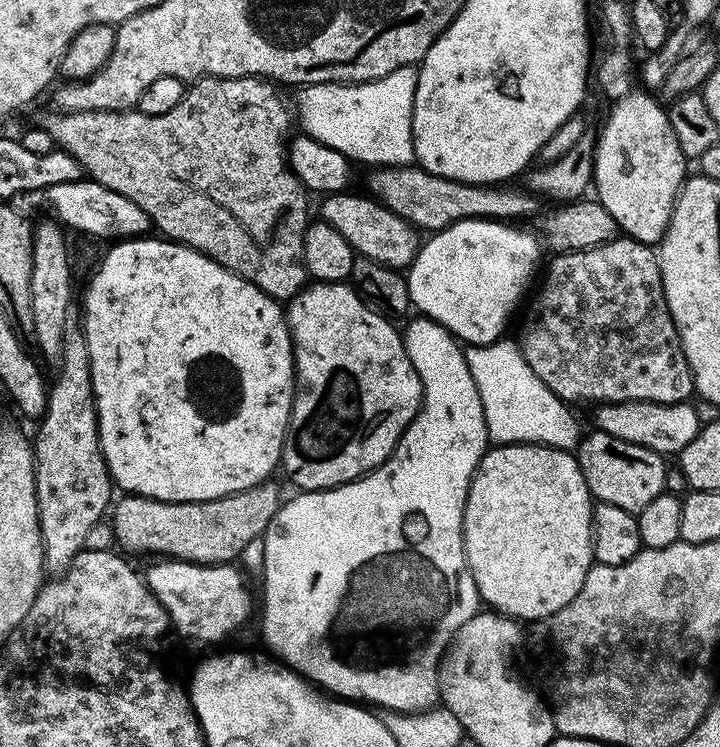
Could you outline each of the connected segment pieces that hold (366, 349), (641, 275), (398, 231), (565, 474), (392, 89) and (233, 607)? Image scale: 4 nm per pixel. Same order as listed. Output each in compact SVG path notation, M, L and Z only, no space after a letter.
M312 282L309 283L297 296L292 297L286 304L286 319L288 321L288 331L292 333L292 359L296 362L296 391L292 394L292 409L290 410L290 418L288 419L288 429L284 435L284 449L280 455L282 461L282 472L289 476L294 483L297 484L297 489L306 492L323 492L326 488L337 488L339 484L348 484L352 480L359 480L360 477L365 476L368 472L373 472L380 465L388 461L388 457L392 455L393 450L396 449L396 444L402 438L402 434L410 426L410 422L420 411L420 401L424 399L424 383L420 380L419 374L414 370L414 366L410 362L410 358L404 349L404 338L399 327L395 328L393 321L389 317L381 314L371 303L365 301L364 297L356 291L355 287L348 282Z
M617 235L615 240L607 240L605 244L599 244L593 248L587 248L581 252L562 252L551 257L548 264L548 273L544 276L544 285L536 296L536 301L528 308L528 317L524 320L524 329L520 332L518 343L520 352L526 358L530 370L550 386L550 390L560 400L569 405L576 406L579 400L593 400L593 405L621 404L622 402L654 402L655 404L682 404L691 397L694 392L692 371L686 362L684 347L680 345L680 335L676 329L674 318L668 309L664 283L660 273L660 257L649 245L632 239L631 236Z
M353 190L343 192L330 192L323 197L320 204L319 219L323 223L334 226L342 238L346 238L348 245L352 247L353 253L370 258L379 264L385 264L397 270L407 269L421 248L421 237L417 229L394 214L379 200L373 200L371 195L359 196Z
M501 444L489 447L480 460L472 485L468 488L468 501L464 507L464 559L468 561L468 569L476 583L476 591L481 601L489 604L489 609L503 614L517 622L524 620L551 621L563 610L582 590L582 582L586 582L586 574L591 570L594 557L592 554L592 509L594 501L586 486L586 478L582 478L580 463L571 451L562 448L547 448L544 444Z
M409 66L365 84L309 84L301 87L298 124L307 135L367 166L408 166L413 163L412 107L417 69Z
M157 559L142 575L154 598L166 610L171 627L196 644L224 644L252 620L252 592L235 563L191 564Z

